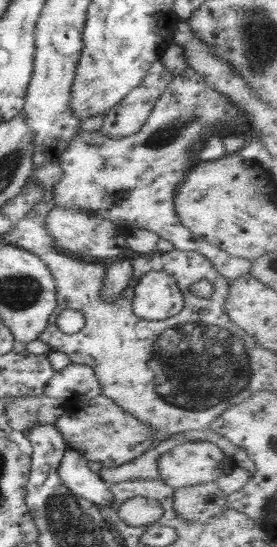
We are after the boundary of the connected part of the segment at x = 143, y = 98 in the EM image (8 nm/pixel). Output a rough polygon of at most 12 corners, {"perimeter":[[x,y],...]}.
{"perimeter":[[151,63],[143,83],[103,116],[99,132],[137,134],[173,79]]}

